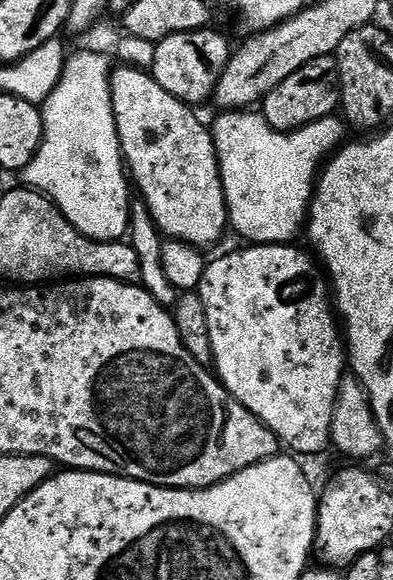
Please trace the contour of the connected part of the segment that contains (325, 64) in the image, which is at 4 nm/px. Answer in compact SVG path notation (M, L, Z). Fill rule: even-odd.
M320 56L304 68L292 72L284 84L272 88L260 103L260 113L274 130L299 130L321 118L331 117L339 109L342 88L338 85L338 60L334 56Z

